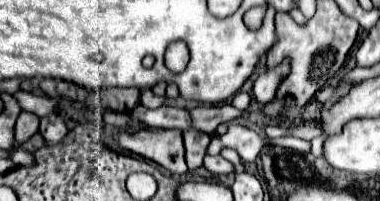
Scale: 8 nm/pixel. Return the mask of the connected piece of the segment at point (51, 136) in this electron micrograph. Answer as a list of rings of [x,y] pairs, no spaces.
[[[50,114],[50,116],[40,118],[40,134],[42,134],[46,146],[52,146],[52,144],[58,144],[68,134],[68,128],[66,128],[62,116]]]

